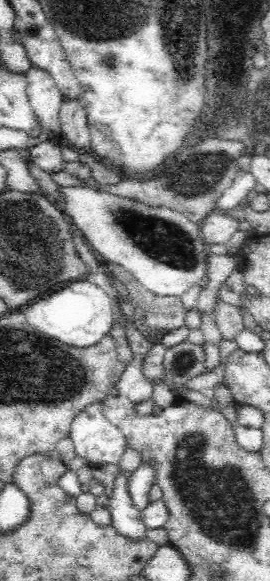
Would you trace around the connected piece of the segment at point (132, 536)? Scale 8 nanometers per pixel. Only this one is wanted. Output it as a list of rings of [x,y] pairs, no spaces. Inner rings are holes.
[[[118,472],[109,497],[108,509],[112,515],[112,528],[125,540],[139,542],[146,539],[144,526],[140,510],[138,510],[126,488],[127,477],[125,473]]]

